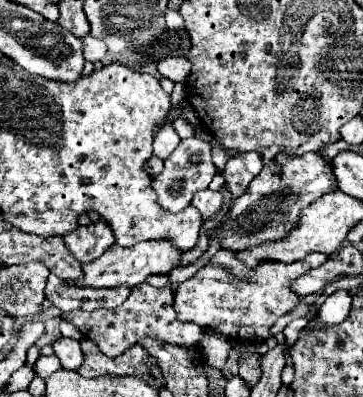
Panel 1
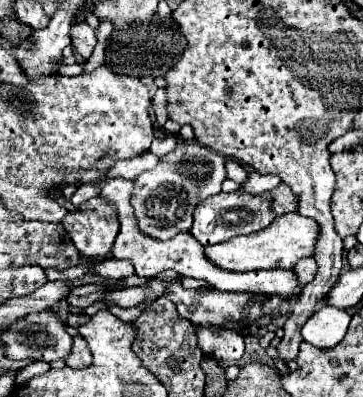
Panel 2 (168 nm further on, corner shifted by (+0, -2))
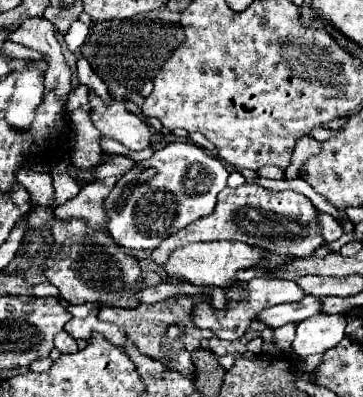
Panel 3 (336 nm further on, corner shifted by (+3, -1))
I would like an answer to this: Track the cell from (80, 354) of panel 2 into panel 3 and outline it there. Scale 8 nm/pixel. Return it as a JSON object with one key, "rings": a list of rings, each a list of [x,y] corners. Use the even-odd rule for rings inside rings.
{"rings":[[[60,331],[60,333],[54,337],[54,345],[56,345],[56,349],[58,349],[60,353],[64,353],[64,355],[78,351],[76,339],[74,339],[70,333],[66,333],[66,331]]]}

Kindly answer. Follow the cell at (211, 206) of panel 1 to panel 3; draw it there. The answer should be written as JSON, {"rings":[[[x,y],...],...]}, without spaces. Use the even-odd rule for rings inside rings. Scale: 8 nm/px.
{"rings":[[[244,183],[236,189],[226,187],[222,193],[218,193],[214,213],[196,219],[184,231],[178,231],[172,237],[164,239],[160,247],[148,255],[148,259],[162,265],[166,263],[166,257],[170,257],[170,251],[174,251],[176,247],[184,247],[196,241],[218,241],[218,239],[244,241],[276,255],[294,255],[294,257],[308,257],[316,247],[322,245],[322,237],[318,235],[318,225],[316,225],[316,209],[308,197],[296,191],[270,191],[260,185]]]}

